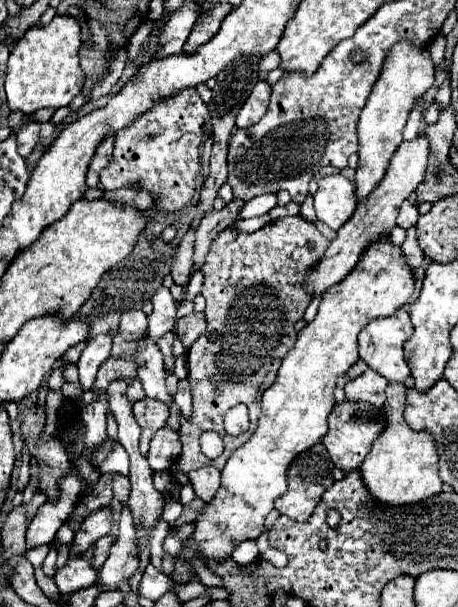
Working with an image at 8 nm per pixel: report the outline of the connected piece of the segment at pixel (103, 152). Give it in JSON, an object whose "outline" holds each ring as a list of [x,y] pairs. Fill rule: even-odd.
{"outline":[[[110,136],[110,138],[106,138],[98,148],[96,148],[96,154],[94,154],[94,158],[92,158],[92,162],[90,162],[90,168],[88,168],[88,180],[86,180],[86,184],[90,186],[90,188],[96,188],[98,186],[98,178],[100,178],[100,172],[104,170],[104,166],[108,166],[110,164],[110,160],[112,160],[112,144],[114,144],[114,136]]]}

